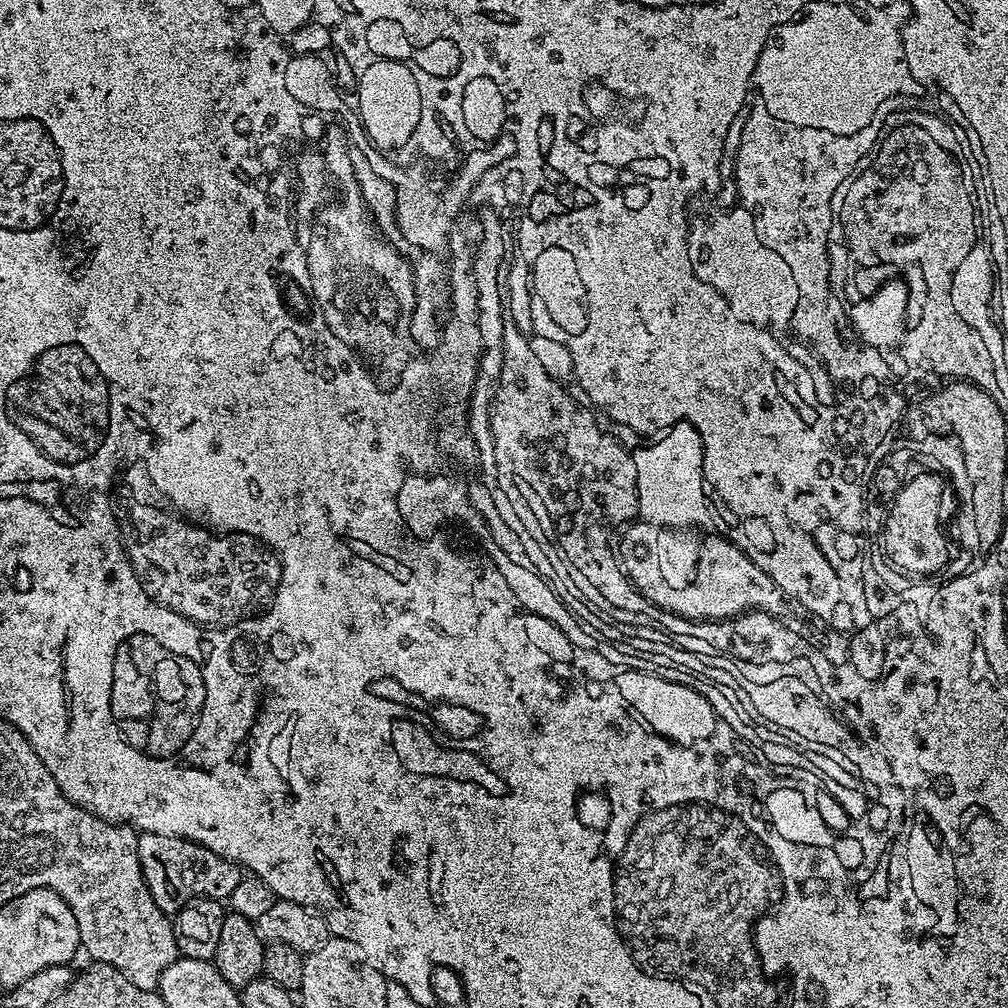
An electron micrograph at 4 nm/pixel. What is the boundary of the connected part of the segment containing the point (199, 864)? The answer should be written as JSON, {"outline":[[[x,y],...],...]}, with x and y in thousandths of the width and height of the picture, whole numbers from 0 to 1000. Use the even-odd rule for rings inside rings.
{"outline":[[[146,825],[137,835],[139,862],[145,879],[155,898],[163,905],[174,907],[188,893],[188,887],[205,889],[207,893],[225,894],[226,889],[236,879],[240,865],[235,858],[222,850],[204,843],[191,833],[183,833],[179,829],[158,829]],[[184,881],[187,886],[179,885]]]}

